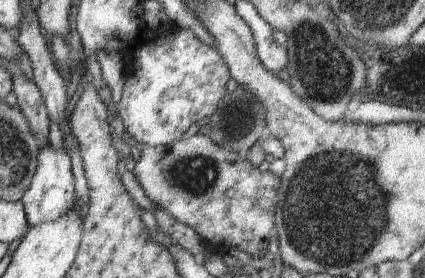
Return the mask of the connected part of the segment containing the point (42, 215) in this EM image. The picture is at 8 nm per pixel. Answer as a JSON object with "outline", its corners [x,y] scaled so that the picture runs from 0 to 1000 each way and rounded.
{"outline":[[[120,514],[92,536],[87,601],[80,615],[68,676],[45,719],[61,759],[64,799],[73,809],[122,799],[155,770],[165,752],[174,752],[181,734],[176,701],[176,640],[172,629],[167,568],[151,536],[129,536]]]}

